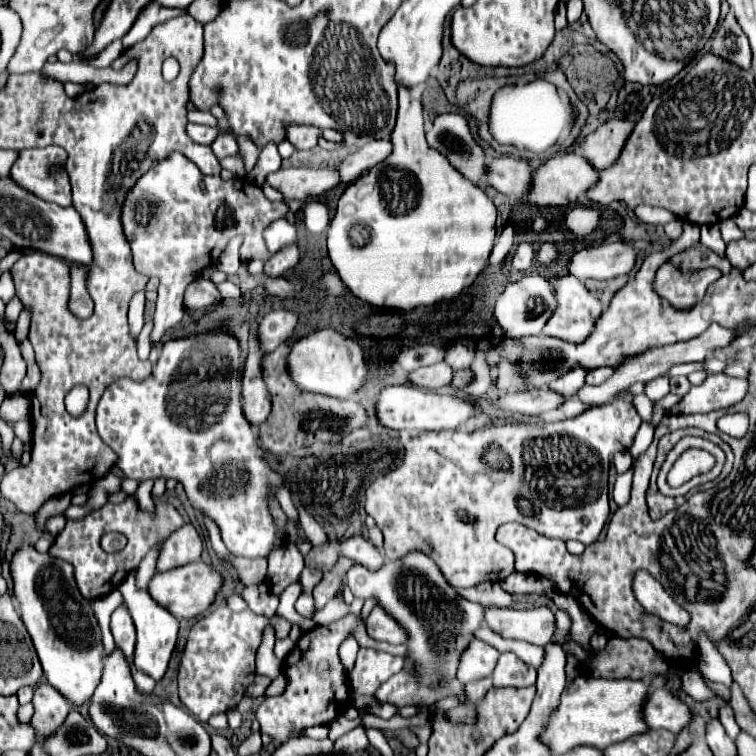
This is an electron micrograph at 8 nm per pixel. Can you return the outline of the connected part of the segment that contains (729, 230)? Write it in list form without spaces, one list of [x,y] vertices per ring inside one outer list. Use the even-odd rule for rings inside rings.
[[[724,219],[724,221],[720,223],[720,233],[722,233],[722,237],[724,237],[726,243],[744,237],[744,231],[738,229],[738,225],[734,223],[734,219]]]

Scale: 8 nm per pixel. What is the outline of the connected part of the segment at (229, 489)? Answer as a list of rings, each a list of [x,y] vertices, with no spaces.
[[[184,337],[184,339],[170,339],[162,345],[160,359],[156,367],[152,369],[152,375],[134,381],[134,379],[118,379],[114,381],[102,395],[98,403],[98,413],[96,413],[96,427],[100,437],[104,439],[106,445],[114,449],[118,455],[116,467],[124,471],[126,477],[130,479],[156,479],[156,477],[166,477],[166,479],[176,479],[180,481],[186,491],[192,507],[200,513],[210,517],[222,535],[224,545],[238,557],[268,557],[270,551],[278,543],[278,533],[276,533],[276,523],[270,513],[270,499],[276,499],[276,489],[284,485],[284,479],[278,471],[270,469],[264,451],[260,447],[260,435],[258,429],[242,415],[242,401],[240,393],[230,395],[226,399],[226,411],[222,411],[222,419],[214,423],[214,427],[206,427],[202,431],[202,437],[198,431],[190,431],[190,427],[182,427],[182,423],[174,423],[170,419],[170,411],[166,411],[166,391],[170,391],[170,375],[178,371],[178,363],[186,363],[186,359],[192,355],[194,339]]]

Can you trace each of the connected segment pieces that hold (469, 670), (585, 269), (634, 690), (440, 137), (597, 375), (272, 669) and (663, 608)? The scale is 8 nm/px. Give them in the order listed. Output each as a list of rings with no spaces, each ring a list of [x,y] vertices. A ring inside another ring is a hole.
[[[472,641],[470,647],[464,651],[458,667],[458,681],[462,685],[470,681],[478,681],[484,677],[490,677],[500,653],[492,645],[484,641]]]
[[[618,239],[600,247],[586,247],[572,255],[570,273],[578,279],[612,279],[618,275],[628,275],[634,269],[638,249],[630,243]]]
[[[580,675],[576,681],[570,681],[566,685],[562,693],[562,703],[552,713],[542,741],[550,747],[554,755],[562,755],[578,745],[606,749],[632,735],[646,733],[648,725],[644,721],[642,711],[648,693],[650,685],[644,679],[606,679]]]
[[[460,113],[438,115],[428,131],[428,145],[448,157],[452,167],[474,185],[486,175],[484,147],[474,139],[468,121]]]
[[[596,367],[596,369],[592,369],[592,371],[588,373],[586,383],[588,383],[588,385],[598,385],[598,383],[604,383],[604,381],[606,381],[612,373],[614,373],[614,369],[612,369],[612,367]]]
[[[271,626],[265,628],[262,645],[256,654],[256,673],[276,679],[282,673],[283,662],[274,655],[275,633]]]
[[[644,571],[636,573],[634,595],[648,613],[674,625],[684,627],[688,623],[688,613],[682,607],[678,607],[666,591],[662,591],[662,585],[652,575],[646,575]]]

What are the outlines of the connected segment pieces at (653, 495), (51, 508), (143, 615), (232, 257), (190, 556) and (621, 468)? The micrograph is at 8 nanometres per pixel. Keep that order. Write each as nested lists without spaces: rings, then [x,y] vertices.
[[[654,471],[652,481],[650,481],[650,489],[648,489],[648,493],[646,493],[648,509],[650,509],[650,517],[652,517],[652,519],[660,519],[662,515],[666,515],[666,513],[672,511],[674,507],[678,507],[678,505],[674,505],[674,499],[664,497],[662,493],[658,493],[658,489],[656,489],[656,475],[658,475],[658,471]]]
[[[68,492],[58,497],[52,498],[42,505],[36,514],[36,523],[42,532],[46,531],[46,519],[63,513],[68,508],[68,506],[70,506],[71,498],[72,494]]]
[[[132,571],[122,583],[120,583],[120,593],[128,605],[128,611],[134,619],[136,625],[136,633],[138,633],[138,641],[136,641],[136,653],[134,653],[134,665],[136,669],[148,673],[150,677],[154,677],[156,681],[162,679],[170,655],[174,651],[176,645],[176,637],[178,637],[178,619],[174,615],[170,615],[170,611],[166,611],[160,603],[154,603],[154,599],[150,597],[148,589],[138,589],[136,587],[136,573]]]
[[[242,237],[231,239],[223,251],[222,257],[220,257],[218,269],[220,269],[220,271],[224,271],[228,277],[232,277],[232,275],[236,275],[236,273],[238,273],[238,267],[240,267],[240,259],[238,259],[238,254],[242,242]]]
[[[186,523],[182,529],[178,529],[166,539],[164,549],[157,558],[156,571],[162,573],[188,565],[192,561],[198,561],[200,555],[202,555],[202,539],[198,531],[190,523]]]
[[[618,451],[616,455],[614,455],[614,465],[616,465],[616,471],[618,473],[624,473],[630,465],[632,465],[632,455],[628,453],[628,451]]]

